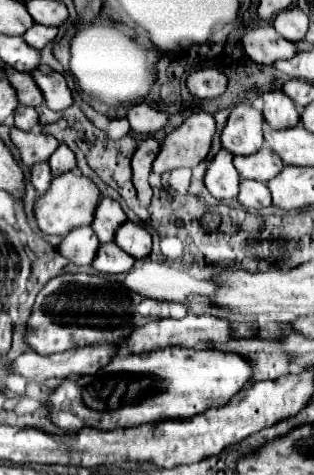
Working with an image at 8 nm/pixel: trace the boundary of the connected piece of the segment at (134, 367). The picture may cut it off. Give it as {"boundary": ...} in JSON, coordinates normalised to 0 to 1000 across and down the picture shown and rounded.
{"boundary":[[[532,731],[379,747],[303,789],[271,789],[252,802],[201,802],[162,832],[162,878],[207,907],[245,907],[258,899],[430,899],[532,882],[596,882],[672,857],[723,853],[799,802],[806,764],[736,739]]]}

